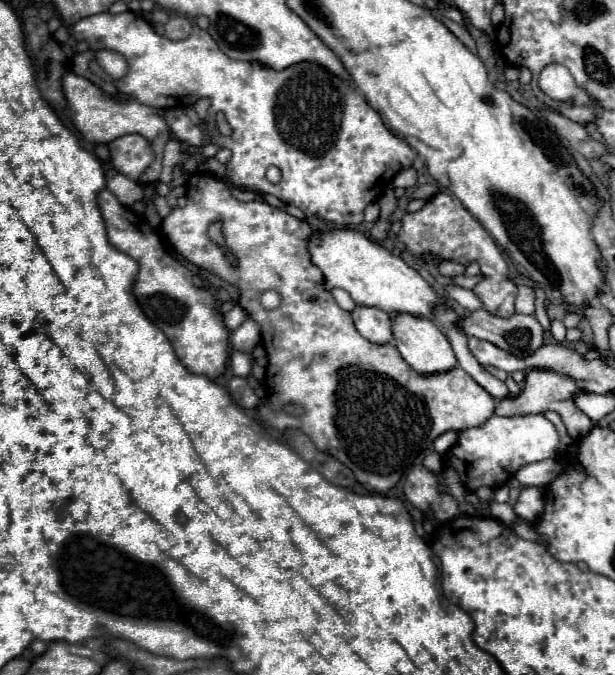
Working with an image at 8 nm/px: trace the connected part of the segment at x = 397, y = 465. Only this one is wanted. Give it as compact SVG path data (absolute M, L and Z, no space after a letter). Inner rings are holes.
M194 173L188 183L186 205L182 209L172 209L172 213L162 221L162 231L178 255L234 285L240 291L238 303L260 325L262 345L268 355L268 401L258 407L260 419L278 431L298 429L308 435L318 451L344 463L364 489L372 493L390 491L412 467L420 451L432 445L438 435L444 431L464 431L468 427L482 425L494 415L494 397L486 393L464 369L456 367L448 373L422 375L400 357L394 345L372 345L368 339L360 337L350 313L336 305L332 293L324 287L320 269L310 263L310 255L306 251L306 239L312 235L310 225L288 215L284 209L272 207L264 201L238 201L222 179L216 179L210 173ZM212 221L222 221L222 233L226 239L224 247L212 243L208 237L208 225ZM228 253L236 257L236 263L230 261ZM270 289L282 299L276 309L264 309L260 305L262 293ZM314 295L318 301L310 301ZM286 403L302 405L304 415L288 417L288 413L284 413Z

